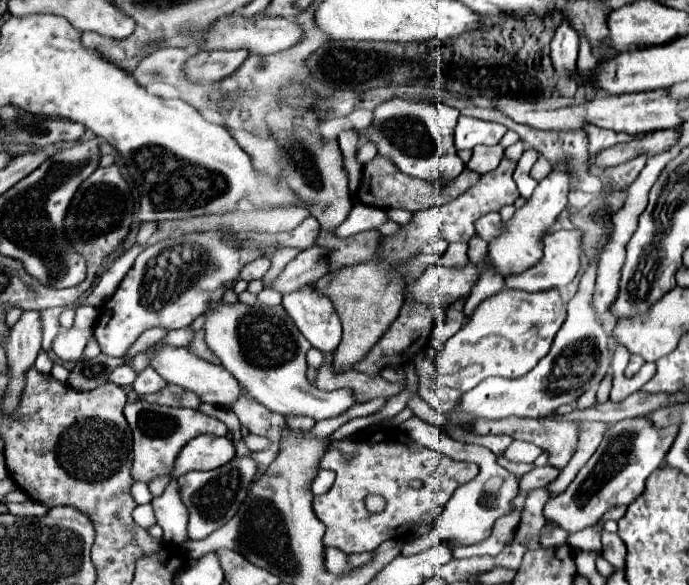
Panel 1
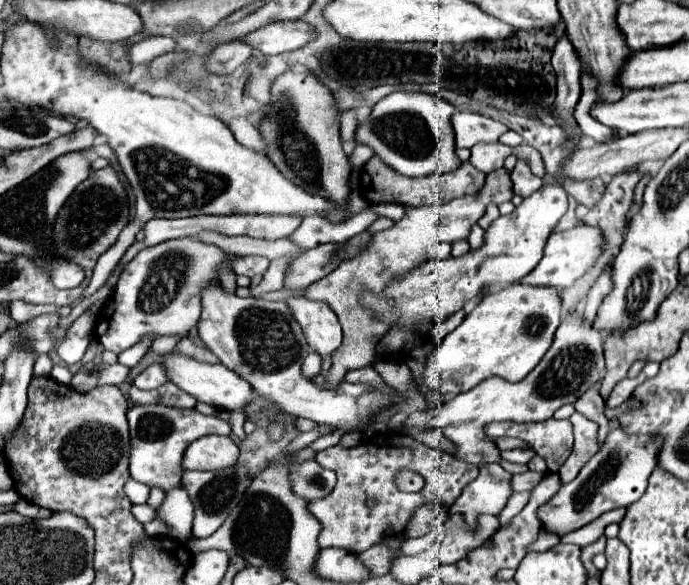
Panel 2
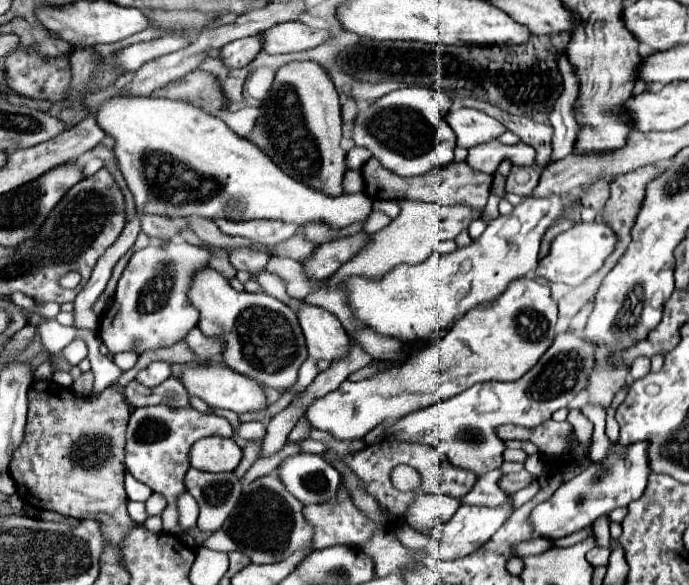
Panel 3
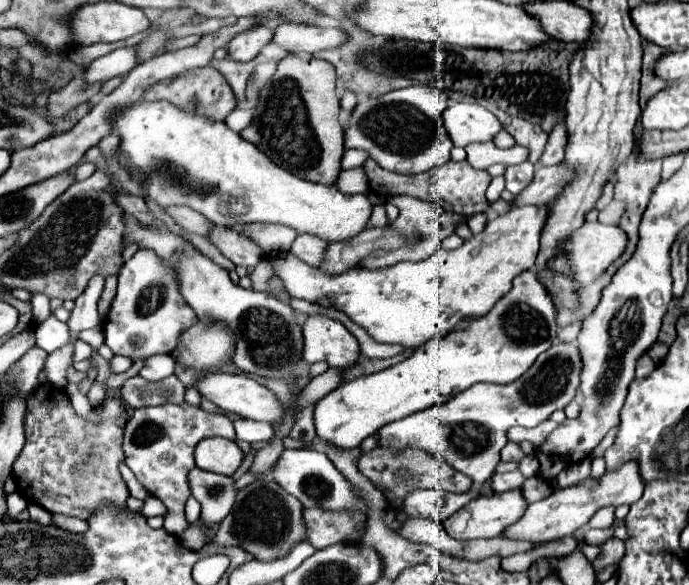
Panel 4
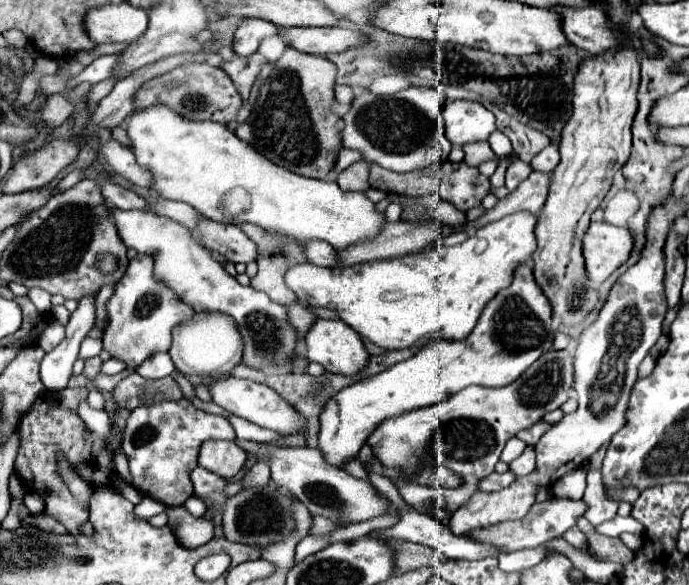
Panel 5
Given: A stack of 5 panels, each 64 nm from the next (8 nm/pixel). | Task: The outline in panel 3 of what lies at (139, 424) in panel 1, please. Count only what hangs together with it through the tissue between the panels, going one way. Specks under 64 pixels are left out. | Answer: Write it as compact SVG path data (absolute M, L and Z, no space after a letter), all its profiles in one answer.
M144 406L134 408L128 422L126 432L126 468L140 480L142 484L150 486L152 492L158 492L166 498L168 506L162 512L164 532L180 536L184 530L178 524L178 508L176 498L186 492L184 476L190 468L188 454L196 440L204 436L226 436L232 438L234 428L230 422L216 414L204 414L194 408L170 408L170 406Z

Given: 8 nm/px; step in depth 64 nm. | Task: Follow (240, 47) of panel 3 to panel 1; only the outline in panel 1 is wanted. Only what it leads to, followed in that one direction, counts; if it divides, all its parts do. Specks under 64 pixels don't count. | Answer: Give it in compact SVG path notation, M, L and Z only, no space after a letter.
M202 50L186 64L186 76L196 82L218 82L240 68L248 50Z

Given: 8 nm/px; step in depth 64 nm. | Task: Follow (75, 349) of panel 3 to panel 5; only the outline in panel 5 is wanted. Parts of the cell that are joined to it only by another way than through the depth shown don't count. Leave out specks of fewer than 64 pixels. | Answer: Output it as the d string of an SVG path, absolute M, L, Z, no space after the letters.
M86 338L80 346L80 358L82 360L98 356L100 352L102 352L102 340L100 338Z

